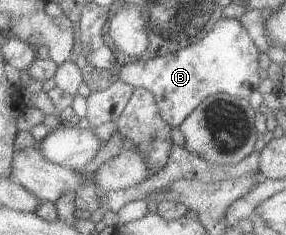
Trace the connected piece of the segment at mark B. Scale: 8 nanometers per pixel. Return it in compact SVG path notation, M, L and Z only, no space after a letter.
M220 16L217 20L217 23L214 24L211 31L207 32L207 36L205 36L204 40L201 40L198 44L189 46L188 48L182 49L181 51L163 56L158 57L155 59L151 59L149 61L139 61L135 62L135 64L129 64L129 66L125 66L123 68L123 72L121 72L120 79L124 81L126 84L133 86L135 89L139 90L141 87L143 89L148 89L155 94L159 109L162 111L163 118L166 119L166 122L169 122L173 127L180 127L187 121L187 118L191 117L191 114L195 113L195 110L199 109L199 106L202 105L204 101L211 95L215 95L218 93L224 93L230 95L231 97L238 97L239 99L247 99L249 100L250 95L253 92L257 91L257 86L259 86L259 60L258 56L260 51L257 50L257 46L253 44L253 40L249 38L249 34L245 32L245 28L239 24L240 20L235 20L235 18L229 17L225 18Z

